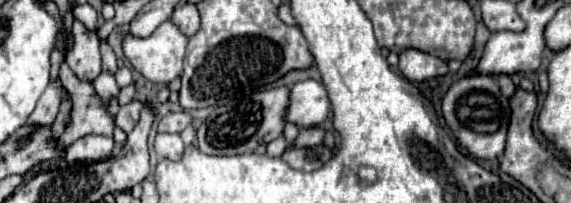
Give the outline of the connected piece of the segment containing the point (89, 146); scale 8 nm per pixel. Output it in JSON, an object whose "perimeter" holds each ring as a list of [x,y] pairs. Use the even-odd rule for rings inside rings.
{"perimeter":[[[86,135],[72,143],[66,151],[66,161],[102,161],[112,155],[114,139],[104,135]]]}

